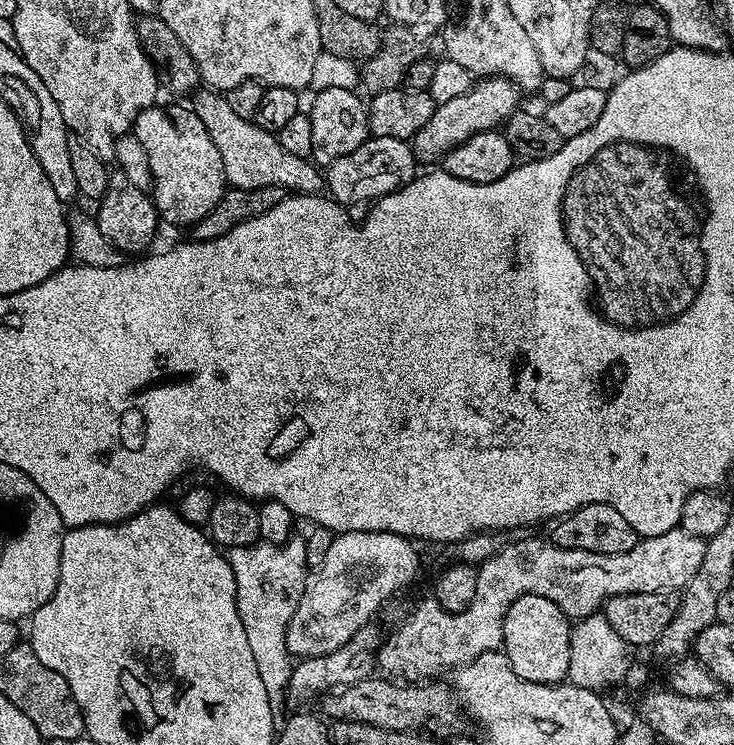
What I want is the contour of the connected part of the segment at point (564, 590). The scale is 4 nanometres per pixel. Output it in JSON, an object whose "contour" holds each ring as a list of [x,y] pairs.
{"contour":[[[679,526],[671,528],[666,534],[645,536],[637,539],[630,550],[622,554],[598,554],[590,550],[566,550],[551,542],[543,544],[540,540],[516,540],[513,544],[505,543],[485,564],[479,565],[476,577],[478,590],[474,590],[474,602],[460,612],[445,612],[440,601],[435,598],[424,600],[400,625],[396,632],[383,637],[378,653],[378,668],[381,673],[392,678],[403,678],[408,682],[416,682],[421,678],[432,678],[435,672],[443,668],[455,670],[474,662],[478,654],[495,652],[504,642],[504,619],[506,610],[518,598],[526,594],[538,594],[542,598],[550,598],[558,610],[562,610],[573,621],[581,622],[597,615],[603,609],[605,600],[626,594],[650,594],[651,592],[675,593],[683,590],[686,582],[694,578],[698,566],[702,566],[702,558],[706,555],[705,537],[686,534]]]}

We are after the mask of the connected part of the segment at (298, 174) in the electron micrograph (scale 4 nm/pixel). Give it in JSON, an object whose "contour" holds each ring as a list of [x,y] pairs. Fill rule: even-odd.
{"contour":[[[200,90],[195,93],[194,99],[196,99],[194,111],[198,114],[198,118],[202,118],[202,126],[206,126],[210,138],[214,138],[218,154],[222,154],[224,178],[231,187],[278,186],[292,194],[316,194],[325,187],[325,177],[311,159],[282,150],[275,135],[262,130],[256,125],[255,120],[238,118],[238,114],[234,114],[234,110],[230,107],[230,102],[226,102],[226,98],[219,91]]]}

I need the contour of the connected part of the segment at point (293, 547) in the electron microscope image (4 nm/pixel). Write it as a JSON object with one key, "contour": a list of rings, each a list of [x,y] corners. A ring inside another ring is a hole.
{"contour":[[[291,538],[284,544],[257,542],[250,546],[230,548],[227,549],[226,555],[230,570],[234,570],[235,604],[238,606],[238,618],[242,618],[242,630],[246,630],[246,639],[254,654],[254,662],[258,666],[258,675],[262,677],[262,683],[266,685],[266,698],[270,698],[270,706],[273,710],[280,710],[280,707],[286,704],[288,683],[294,663],[294,657],[288,651],[284,638],[286,630],[292,624],[294,610],[298,610],[300,605],[300,599],[304,593],[304,583],[307,582],[310,575],[310,569],[306,562],[306,546],[303,539]]]}

